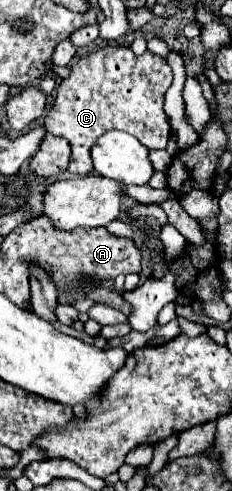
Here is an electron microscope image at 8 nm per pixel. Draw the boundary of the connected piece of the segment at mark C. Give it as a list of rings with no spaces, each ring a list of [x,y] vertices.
[[[108,44],[88,56],[82,56],[68,78],[56,90],[56,100],[46,114],[46,130],[70,142],[72,158],[68,172],[86,176],[92,170],[90,148],[108,130],[126,130],[136,136],[150,150],[166,148],[172,134],[170,122],[162,110],[164,92],[172,84],[172,68],[168,62],[152,52],[136,56],[122,44]]]

